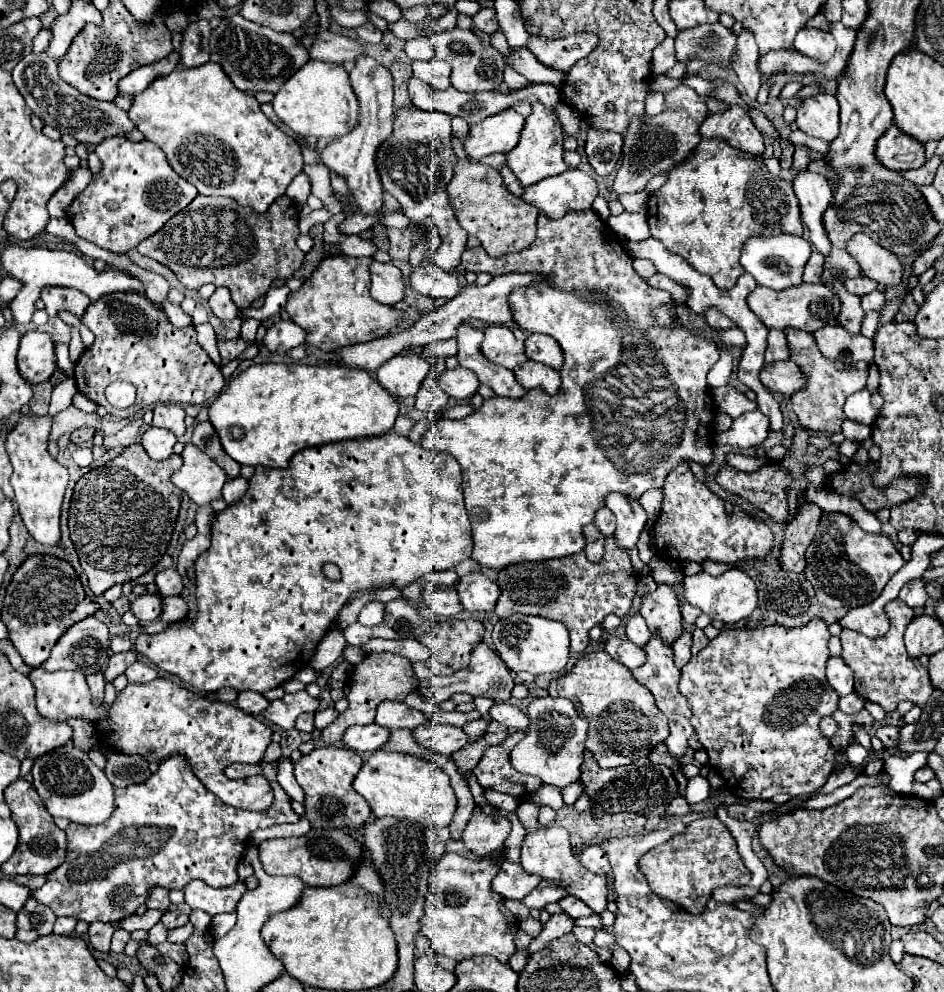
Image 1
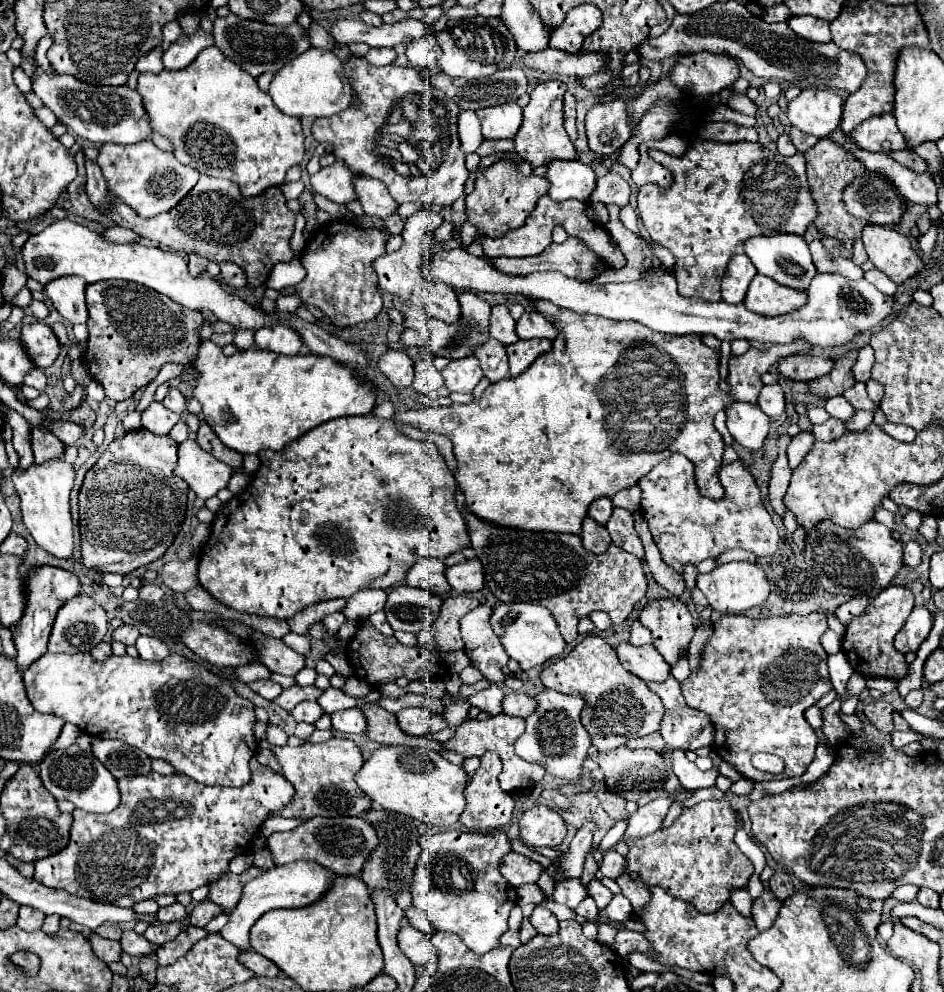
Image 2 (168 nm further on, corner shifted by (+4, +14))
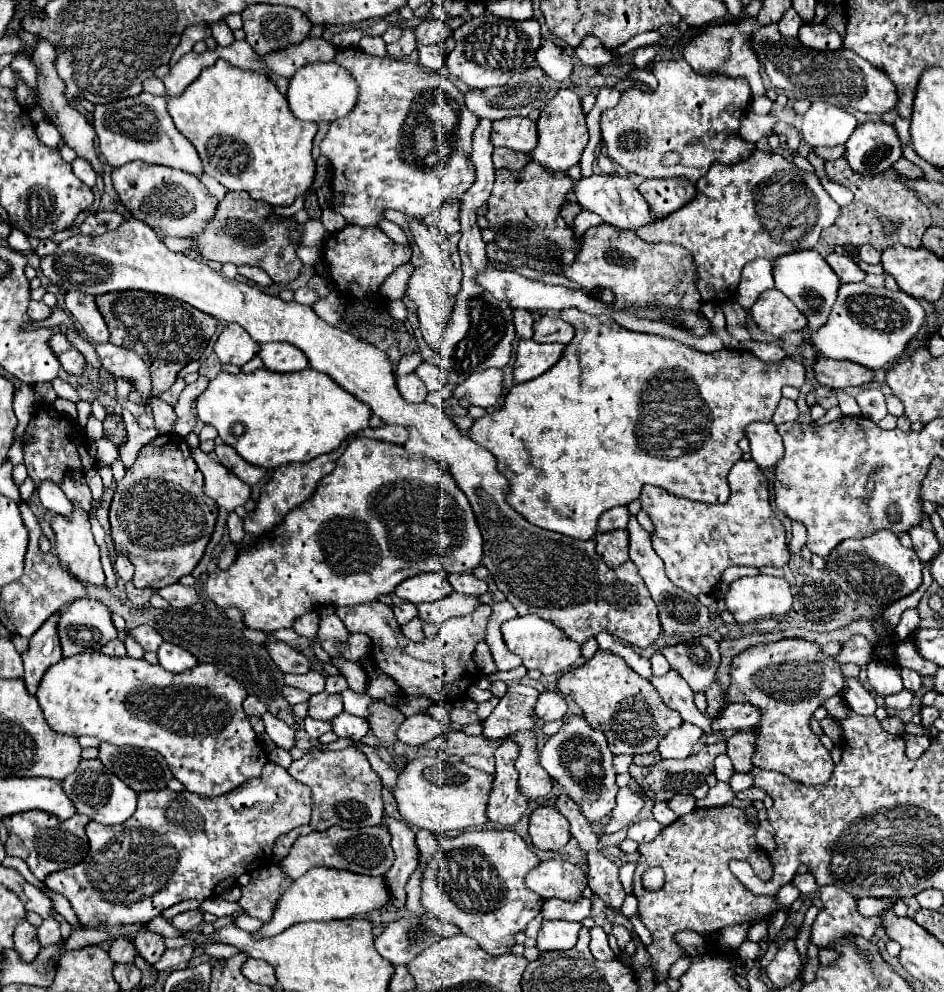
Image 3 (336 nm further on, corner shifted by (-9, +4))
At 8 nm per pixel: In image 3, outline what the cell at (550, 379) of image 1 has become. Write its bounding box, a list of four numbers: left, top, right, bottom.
[514,340,564,382]

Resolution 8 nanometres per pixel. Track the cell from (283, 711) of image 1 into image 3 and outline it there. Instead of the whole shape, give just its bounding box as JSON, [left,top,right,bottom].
[308,694,342,720]

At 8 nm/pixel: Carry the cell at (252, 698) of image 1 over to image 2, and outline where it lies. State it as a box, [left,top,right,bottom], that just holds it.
[249,680,283,700]

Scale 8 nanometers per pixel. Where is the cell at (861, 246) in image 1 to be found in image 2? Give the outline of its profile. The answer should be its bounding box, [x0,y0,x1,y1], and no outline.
[861,224,925,284]

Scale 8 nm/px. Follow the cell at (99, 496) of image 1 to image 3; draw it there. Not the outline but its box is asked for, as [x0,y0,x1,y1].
[110,434,218,588]

